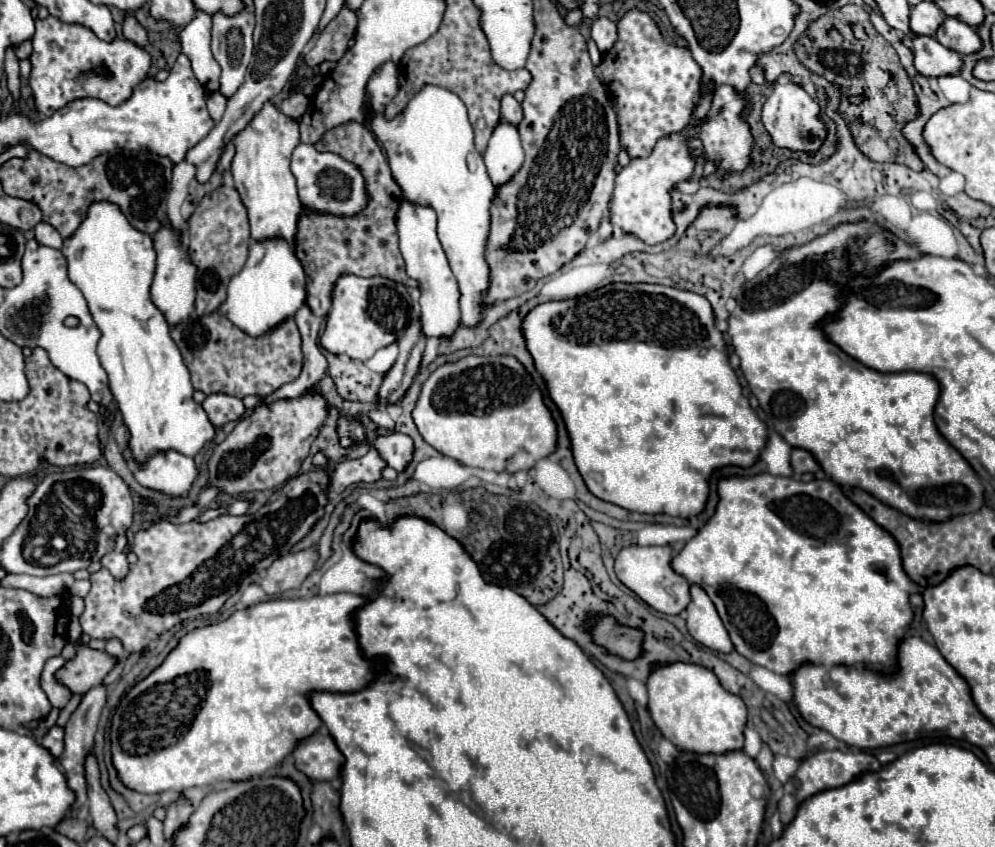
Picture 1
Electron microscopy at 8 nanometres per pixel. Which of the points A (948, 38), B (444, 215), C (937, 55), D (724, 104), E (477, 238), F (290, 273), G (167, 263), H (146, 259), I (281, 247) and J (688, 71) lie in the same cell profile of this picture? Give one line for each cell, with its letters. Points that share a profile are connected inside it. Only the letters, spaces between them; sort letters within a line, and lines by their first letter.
A
B E
C
D
F I
G
H
J

